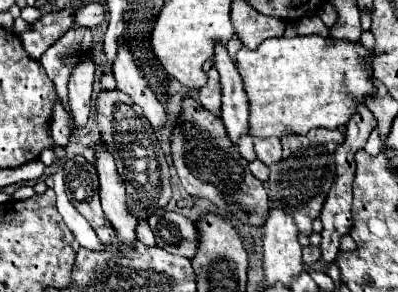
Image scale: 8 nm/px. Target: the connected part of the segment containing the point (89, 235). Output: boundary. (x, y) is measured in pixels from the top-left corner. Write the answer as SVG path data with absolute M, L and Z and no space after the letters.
M59 170L53 175L53 190L56 194L56 206L63 218L63 222L71 228L71 234L75 236L75 242L79 242L81 248L89 250L101 250L103 244L97 238L95 230L89 226L89 222L71 206L67 200L67 186L65 186L65 177L63 170Z

